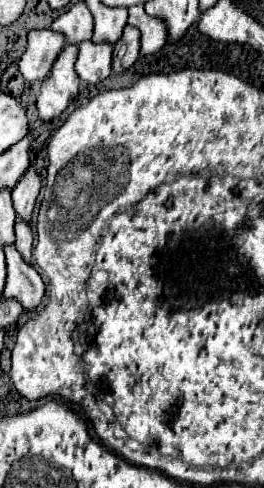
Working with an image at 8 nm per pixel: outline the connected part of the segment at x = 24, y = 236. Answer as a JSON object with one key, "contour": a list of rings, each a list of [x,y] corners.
{"contour":[[[16,220],[16,248],[22,250],[24,258],[32,260],[32,230],[26,220]]]}

